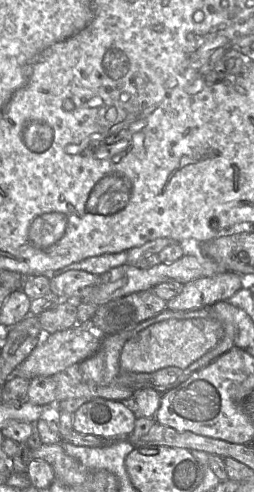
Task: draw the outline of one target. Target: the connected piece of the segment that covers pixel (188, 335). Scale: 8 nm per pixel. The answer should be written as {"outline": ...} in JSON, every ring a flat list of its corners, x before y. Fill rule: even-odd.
{"outline":[[192,318,164,320,150,325,124,344,119,358,120,369,125,372,151,373,166,367,178,367,183,371,211,350,222,337,223,326,216,319]]}

